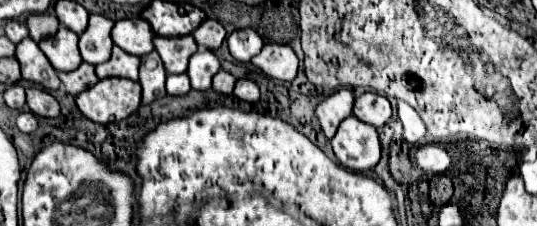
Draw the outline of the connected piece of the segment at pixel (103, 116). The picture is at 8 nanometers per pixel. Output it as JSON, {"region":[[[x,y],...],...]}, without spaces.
{"region":[[[104,78],[76,96],[76,104],[86,118],[98,124],[120,122],[140,106],[140,84],[126,78]]]}

